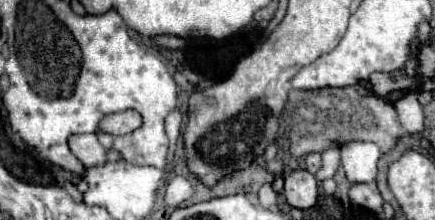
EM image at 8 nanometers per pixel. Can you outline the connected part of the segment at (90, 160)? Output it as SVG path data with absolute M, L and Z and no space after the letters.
M79 134L69 138L71 152L81 160L85 168L105 166L107 164L107 150L99 144L95 134Z

